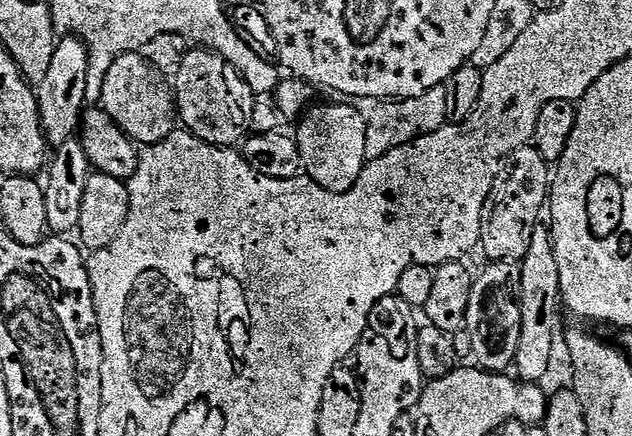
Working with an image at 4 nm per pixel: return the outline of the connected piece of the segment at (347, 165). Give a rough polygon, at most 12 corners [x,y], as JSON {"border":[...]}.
{"border":[[340,101],[294,131],[303,174],[333,195],[366,162],[365,120]]}

